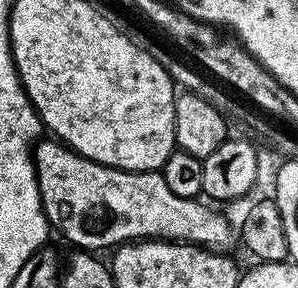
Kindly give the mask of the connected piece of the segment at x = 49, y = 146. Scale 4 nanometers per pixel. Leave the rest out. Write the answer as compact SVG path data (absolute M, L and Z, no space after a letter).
M42 138L32 148L33 168L37 170L41 204L50 228L56 234L58 231L67 242L74 243L74 248L101 253L104 247L113 249L130 241L149 240L176 241L218 253L232 252L233 243L235 247L235 231L234 228L233 231L229 228L228 221L215 208L208 207L213 205L208 202L201 203L200 198L175 197L161 171L124 171L118 167L108 167L84 159L56 138L48 138Z

